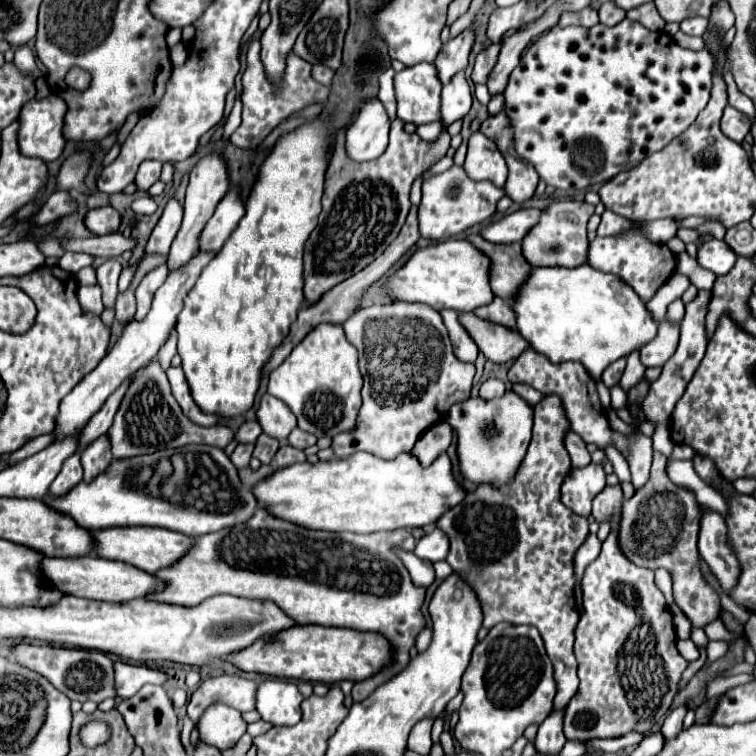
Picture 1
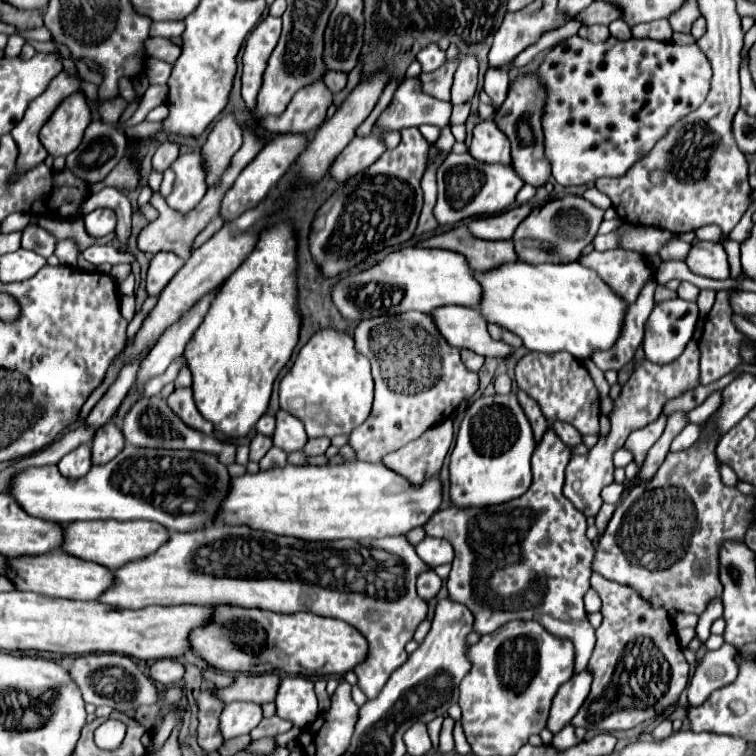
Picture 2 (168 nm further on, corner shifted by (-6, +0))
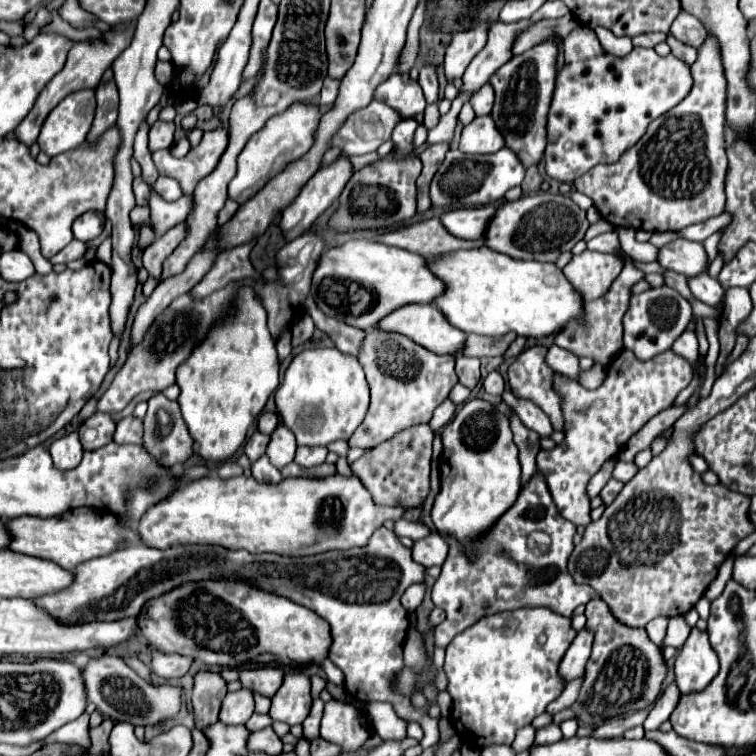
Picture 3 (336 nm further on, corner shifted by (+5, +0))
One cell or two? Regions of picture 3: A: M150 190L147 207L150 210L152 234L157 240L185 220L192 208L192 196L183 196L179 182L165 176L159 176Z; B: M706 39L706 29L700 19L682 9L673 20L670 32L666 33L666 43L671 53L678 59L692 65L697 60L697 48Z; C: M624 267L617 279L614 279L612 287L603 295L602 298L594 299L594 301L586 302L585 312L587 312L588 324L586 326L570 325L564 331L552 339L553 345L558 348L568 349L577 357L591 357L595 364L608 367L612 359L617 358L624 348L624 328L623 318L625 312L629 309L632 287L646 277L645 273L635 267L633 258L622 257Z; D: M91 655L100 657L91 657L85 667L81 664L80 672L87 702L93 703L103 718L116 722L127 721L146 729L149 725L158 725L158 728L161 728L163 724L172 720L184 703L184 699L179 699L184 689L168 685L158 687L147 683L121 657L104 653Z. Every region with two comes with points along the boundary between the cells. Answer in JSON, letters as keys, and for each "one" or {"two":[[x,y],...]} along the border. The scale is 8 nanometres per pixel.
{"A":{"two":[[151,188],[164,200],[172,201],[182,196]]},"B":{"two":[[670,33],[682,42],[696,48]]},"C":"one","D":"one"}

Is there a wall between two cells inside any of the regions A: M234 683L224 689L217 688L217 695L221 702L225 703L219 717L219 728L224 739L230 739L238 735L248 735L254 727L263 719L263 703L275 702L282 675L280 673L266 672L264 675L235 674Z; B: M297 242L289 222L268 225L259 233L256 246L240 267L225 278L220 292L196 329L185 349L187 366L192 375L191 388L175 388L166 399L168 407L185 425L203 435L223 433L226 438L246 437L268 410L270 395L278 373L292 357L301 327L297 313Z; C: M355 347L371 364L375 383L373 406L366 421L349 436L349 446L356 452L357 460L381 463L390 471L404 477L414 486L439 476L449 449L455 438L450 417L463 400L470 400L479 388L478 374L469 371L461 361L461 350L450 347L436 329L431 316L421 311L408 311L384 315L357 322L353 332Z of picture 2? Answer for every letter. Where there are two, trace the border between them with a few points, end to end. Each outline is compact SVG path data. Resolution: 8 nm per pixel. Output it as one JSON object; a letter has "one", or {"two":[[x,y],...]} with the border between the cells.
{"A":{"two":[[225,704],[235,700],[244,700],[260,705]]},"B":{"two":[[191,388],[195,407],[211,424],[214,431]]},"C":{"two":[[449,418],[445,417],[417,438],[388,452],[381,462]]}}

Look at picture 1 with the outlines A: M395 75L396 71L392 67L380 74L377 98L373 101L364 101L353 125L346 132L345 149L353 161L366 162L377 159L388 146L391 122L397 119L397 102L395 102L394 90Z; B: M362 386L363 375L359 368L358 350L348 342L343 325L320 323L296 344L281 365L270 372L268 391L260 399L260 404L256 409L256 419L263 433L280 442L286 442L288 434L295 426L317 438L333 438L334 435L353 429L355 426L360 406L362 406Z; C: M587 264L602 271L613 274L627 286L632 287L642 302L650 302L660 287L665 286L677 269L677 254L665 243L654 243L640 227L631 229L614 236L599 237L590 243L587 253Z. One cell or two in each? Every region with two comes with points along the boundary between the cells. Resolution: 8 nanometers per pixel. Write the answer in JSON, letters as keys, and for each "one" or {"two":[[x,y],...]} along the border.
{"A":{"two":[[376,98],[381,102],[392,120]]},"B":{"two":[[267,393],[277,397],[289,409],[297,425]]},"C":"one"}

